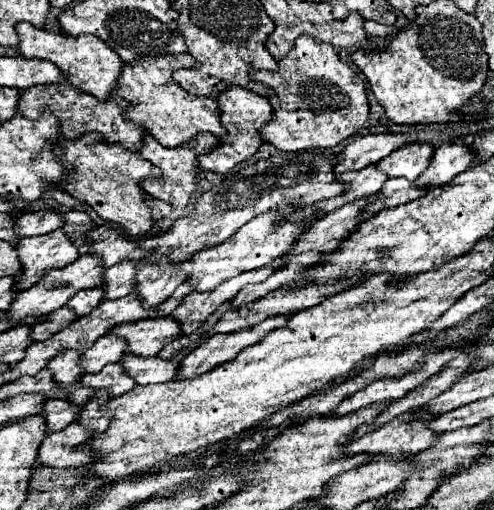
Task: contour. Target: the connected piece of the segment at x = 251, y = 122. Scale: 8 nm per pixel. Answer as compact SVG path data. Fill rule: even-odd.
M228 88L224 94L220 94L218 98L218 106L220 106L220 120L224 124L224 128L228 130L228 134L220 140L220 148L210 152L210 154L202 154L198 164L202 170L210 170L210 172L216 172L216 174L226 174L230 172L236 164L244 162L244 160L250 160L258 148L264 144L264 140L260 138L260 130L264 124L268 124L272 120L272 106L266 98L262 96L256 96L254 92L246 90L246 88Z

